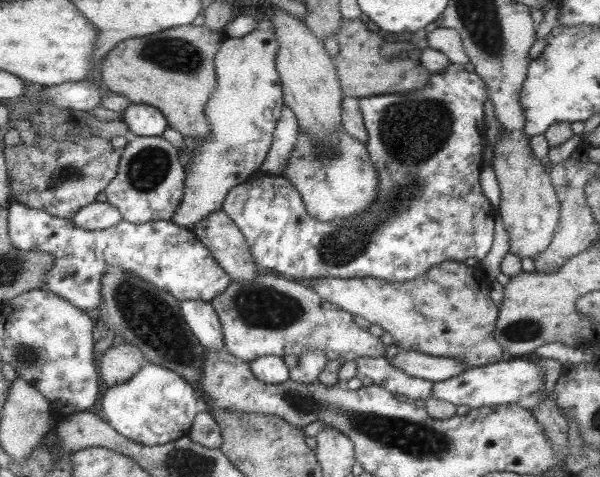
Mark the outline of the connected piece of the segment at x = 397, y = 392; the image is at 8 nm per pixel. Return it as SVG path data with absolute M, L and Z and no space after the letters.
M355 357L356 376L371 379L372 385L385 389L400 399L431 398L432 382L409 375L393 368L385 357Z

